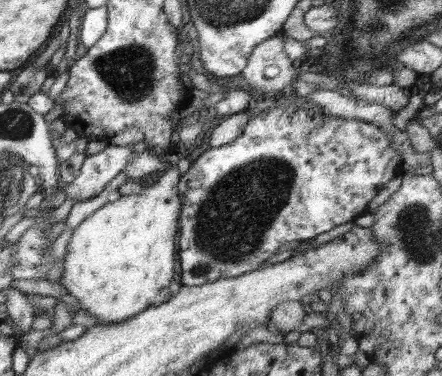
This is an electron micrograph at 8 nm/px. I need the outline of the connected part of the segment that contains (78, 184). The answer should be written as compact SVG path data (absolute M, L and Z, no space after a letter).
M108 145L102 152L88 156L82 164L79 176L62 190L67 198L86 201L100 194L114 177L124 171L135 153L130 145Z

